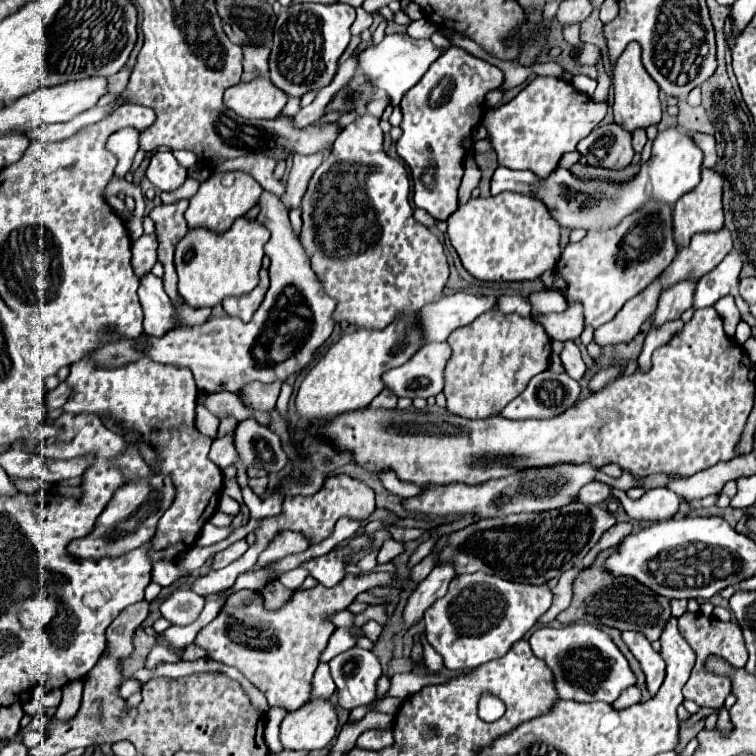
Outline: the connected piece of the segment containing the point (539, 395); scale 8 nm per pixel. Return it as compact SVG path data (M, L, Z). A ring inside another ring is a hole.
M543 371L535 375L527 389L511 401L501 415L507 419L551 419L579 401L581 387L567 373Z

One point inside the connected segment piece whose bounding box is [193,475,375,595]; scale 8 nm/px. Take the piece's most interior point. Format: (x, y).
(315, 516)

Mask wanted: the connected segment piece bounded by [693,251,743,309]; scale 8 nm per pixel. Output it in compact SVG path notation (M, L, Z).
M731 251L713 271L703 275L697 281L695 295L693 295L693 309L701 309L707 305L713 305L721 297L729 295L731 289L739 281L739 271L741 271L741 259L735 251Z

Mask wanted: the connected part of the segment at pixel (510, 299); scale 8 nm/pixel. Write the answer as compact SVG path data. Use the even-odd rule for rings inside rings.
M501 295L495 301L495 307L493 309L501 311L501 313L519 313L523 317L531 315L531 305L521 295Z

